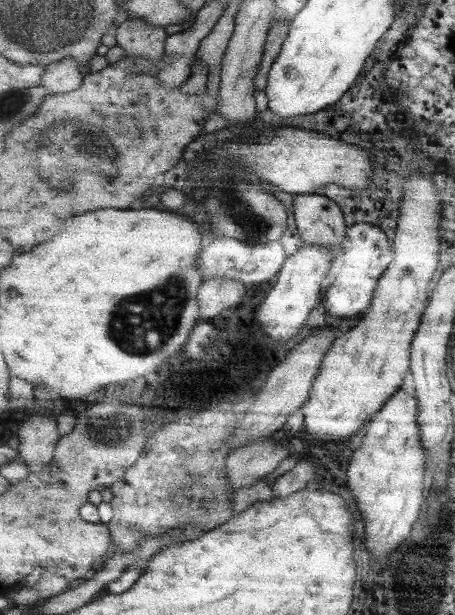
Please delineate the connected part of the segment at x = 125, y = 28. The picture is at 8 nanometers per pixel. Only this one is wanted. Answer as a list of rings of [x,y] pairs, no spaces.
[[[130,18],[119,25],[118,45],[126,50],[126,56],[133,59],[164,59],[169,37],[165,27],[147,23],[142,19]]]

